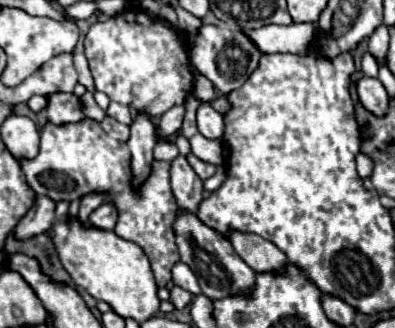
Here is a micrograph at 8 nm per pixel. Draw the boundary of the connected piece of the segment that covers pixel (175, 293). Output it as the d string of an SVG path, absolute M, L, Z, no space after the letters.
M174 286L174 288L170 290L170 302L174 304L176 310L182 310L190 300L192 300L192 294L190 294L188 290L184 290L184 288L180 288L180 286Z

